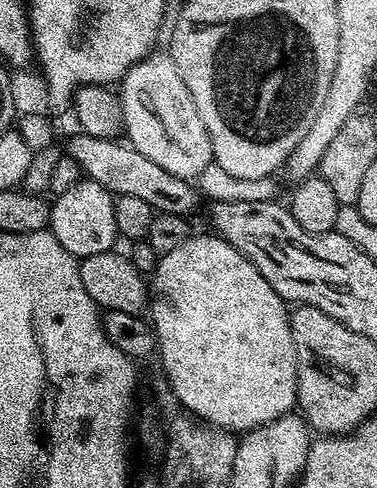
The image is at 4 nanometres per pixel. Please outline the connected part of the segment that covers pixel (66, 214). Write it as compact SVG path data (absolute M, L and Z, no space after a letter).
M88 177L80 178L78 183L73 184L65 193L55 195L51 203L51 222L49 230L53 237L69 253L79 259L89 257L93 253L105 253L116 246L115 239L119 235L117 221L113 221L113 195Z

